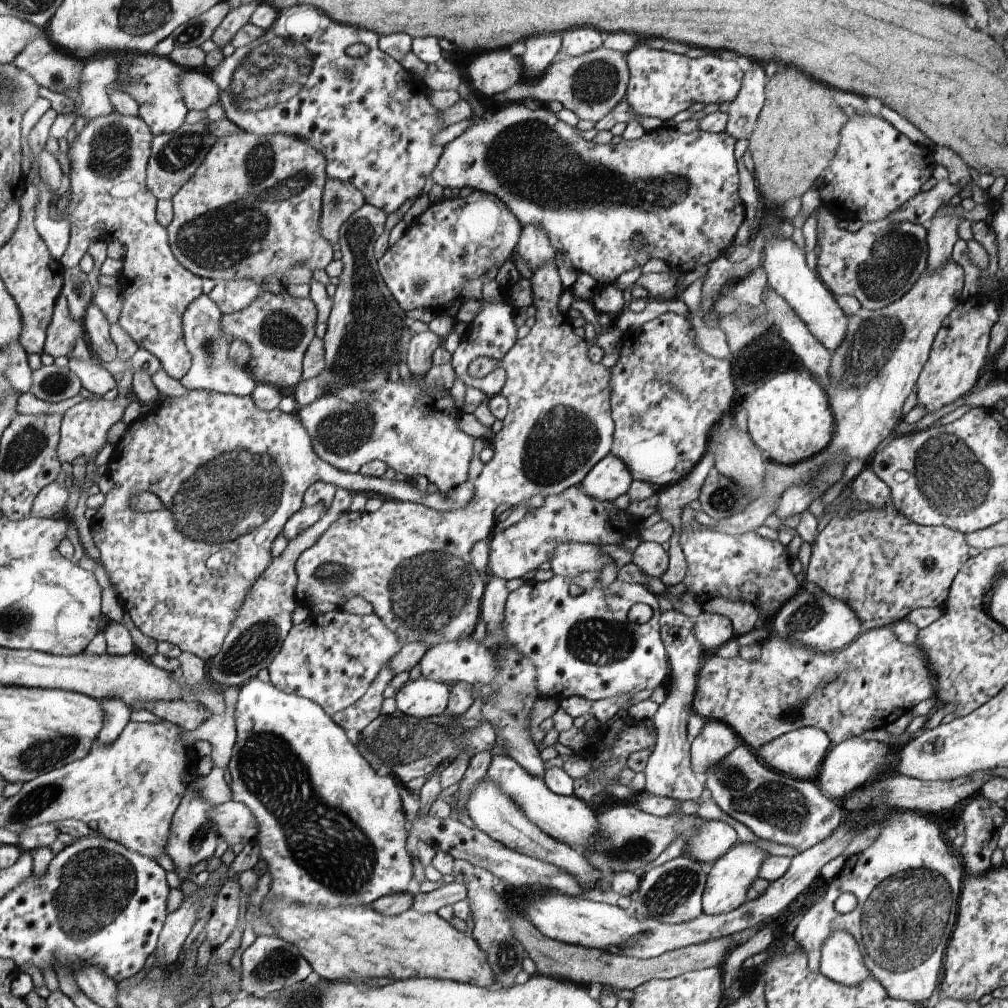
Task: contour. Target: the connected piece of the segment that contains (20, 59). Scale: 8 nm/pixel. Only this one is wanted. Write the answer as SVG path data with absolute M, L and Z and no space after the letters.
M44 36L33 39L13 62L28 71L40 86L58 93L78 90L85 67L82 60L59 51Z

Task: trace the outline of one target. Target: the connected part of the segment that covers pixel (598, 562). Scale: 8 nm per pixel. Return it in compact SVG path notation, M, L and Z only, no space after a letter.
M562 543L550 559L551 570L556 577L573 579L582 573L601 572L611 557L600 553L594 543Z

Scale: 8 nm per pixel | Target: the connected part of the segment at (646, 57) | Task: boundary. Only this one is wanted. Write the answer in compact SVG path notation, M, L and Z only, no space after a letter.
M640 45L625 57L629 68L626 100L635 113L656 117L661 121L672 119L692 104L707 104L710 107L710 102L732 102L743 86L742 70L732 55L724 57L710 54L690 58L680 53Z

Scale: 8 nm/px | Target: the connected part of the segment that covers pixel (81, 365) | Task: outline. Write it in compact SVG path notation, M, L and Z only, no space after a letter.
M69 359L68 368L78 376L81 385L86 390L94 395L104 396L106 392L110 392L112 388L117 386L117 382L108 370L89 361L81 362Z

